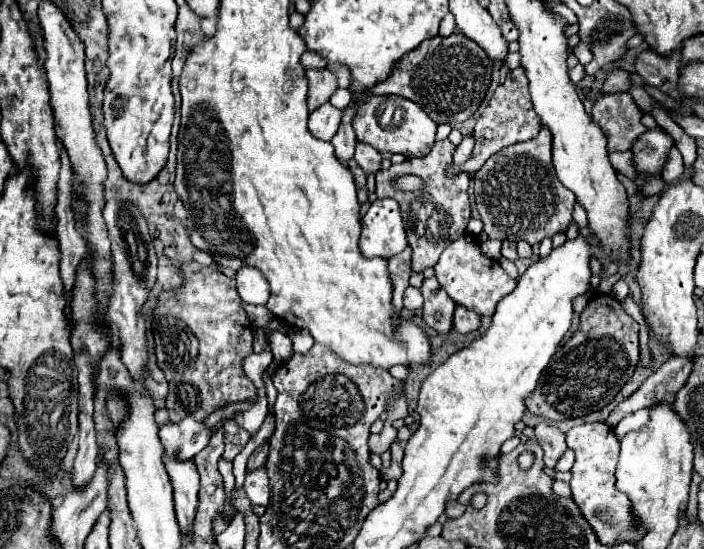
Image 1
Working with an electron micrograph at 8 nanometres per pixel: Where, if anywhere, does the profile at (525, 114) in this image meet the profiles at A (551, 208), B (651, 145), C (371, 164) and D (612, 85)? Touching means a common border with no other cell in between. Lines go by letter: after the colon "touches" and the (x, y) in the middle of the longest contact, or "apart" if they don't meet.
A: touches (505, 147)
B: apart
C: apart
D: apart

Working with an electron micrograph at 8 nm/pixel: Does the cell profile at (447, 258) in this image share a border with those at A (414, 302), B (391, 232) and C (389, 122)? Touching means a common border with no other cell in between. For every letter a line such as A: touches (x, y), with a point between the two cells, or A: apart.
A: apart
B: apart
C: apart

